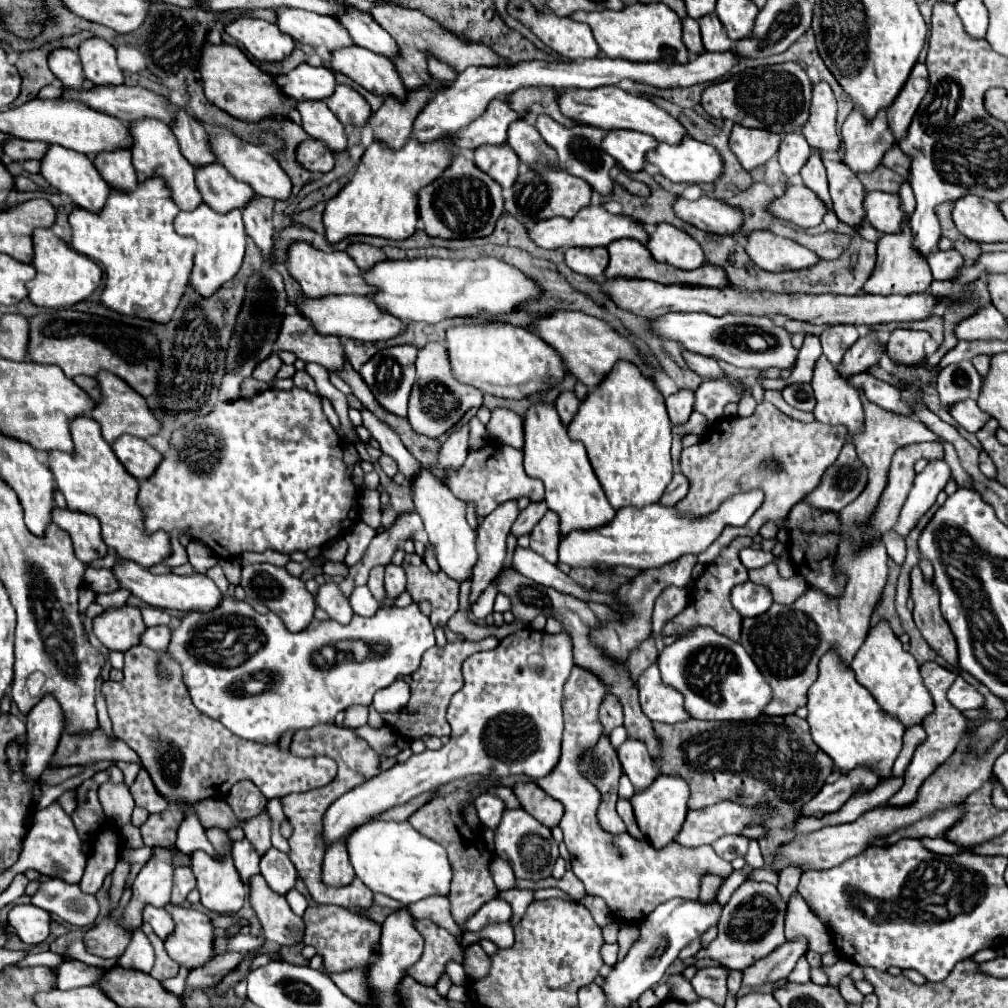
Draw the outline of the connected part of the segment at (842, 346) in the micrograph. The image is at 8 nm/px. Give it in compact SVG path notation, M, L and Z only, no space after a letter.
M828 326L822 334L822 350L826 354L826 358L830 358L830 362L834 362L834 366L838 366L842 362L842 356L846 354L846 350L858 340L858 332L854 326Z

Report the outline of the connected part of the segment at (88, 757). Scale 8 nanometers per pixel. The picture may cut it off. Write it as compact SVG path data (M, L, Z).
M96 726L90 732L62 732L60 744L56 748L58 762L62 766L70 764L86 764L94 760L126 760L126 762L136 762L142 766L140 756L126 746L118 738L110 738L102 726Z

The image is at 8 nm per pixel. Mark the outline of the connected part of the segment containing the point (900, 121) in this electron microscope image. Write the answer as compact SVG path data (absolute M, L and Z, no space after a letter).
M916 64L896 100L888 106L888 122L896 140L906 134L906 126L910 126L910 118L914 116L914 110L918 108L918 102L924 98L928 88L928 70L924 64Z

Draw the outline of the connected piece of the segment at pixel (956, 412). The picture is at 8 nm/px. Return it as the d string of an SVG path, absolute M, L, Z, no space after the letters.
M962 400L962 402L956 402L950 406L948 410L952 414L952 418L962 426L966 428L968 432L978 432L986 420L990 418L986 412L982 412L976 404L976 400Z

